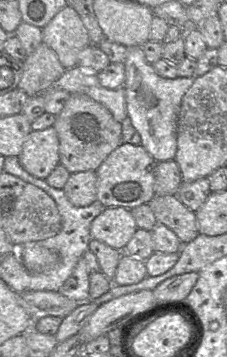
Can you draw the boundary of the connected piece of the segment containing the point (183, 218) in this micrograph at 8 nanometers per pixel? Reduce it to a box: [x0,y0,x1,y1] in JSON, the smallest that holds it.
[148,195,199,245]

